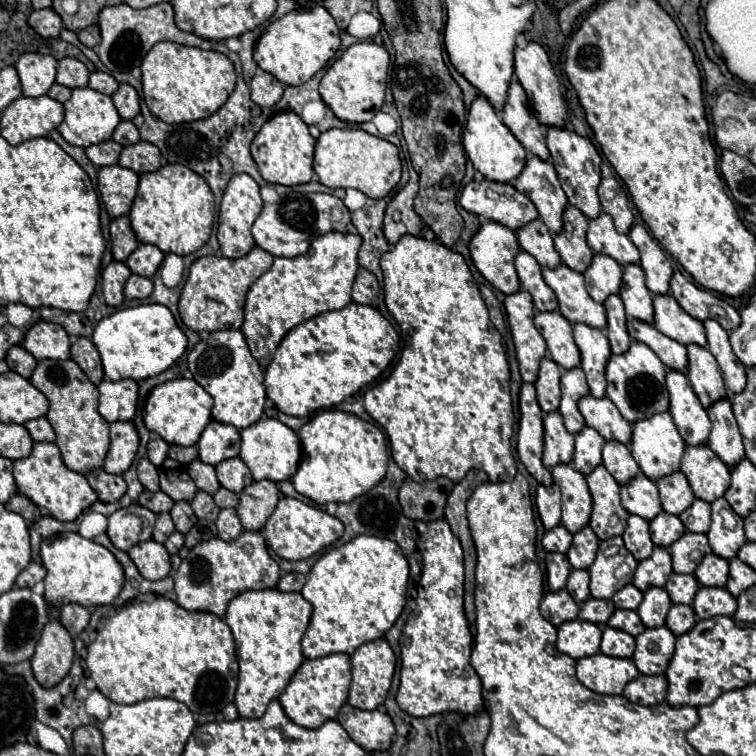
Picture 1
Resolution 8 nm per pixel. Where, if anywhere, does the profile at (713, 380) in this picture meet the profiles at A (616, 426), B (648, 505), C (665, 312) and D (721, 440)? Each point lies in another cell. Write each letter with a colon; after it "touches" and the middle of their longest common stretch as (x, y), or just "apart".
A: apart
B: apart
C: touches (696, 344)
D: touches (718, 400)

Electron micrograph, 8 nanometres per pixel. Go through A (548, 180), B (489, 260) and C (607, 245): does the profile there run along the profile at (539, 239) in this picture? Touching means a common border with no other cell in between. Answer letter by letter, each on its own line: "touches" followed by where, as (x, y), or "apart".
A: touches (546, 226)
B: touches (518, 241)
C: apart

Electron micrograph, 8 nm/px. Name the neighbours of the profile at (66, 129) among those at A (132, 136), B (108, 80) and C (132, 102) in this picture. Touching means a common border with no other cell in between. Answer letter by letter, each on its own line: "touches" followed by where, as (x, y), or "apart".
A: touches (115, 128)
B: touches (99, 91)
C: touches (116, 107)

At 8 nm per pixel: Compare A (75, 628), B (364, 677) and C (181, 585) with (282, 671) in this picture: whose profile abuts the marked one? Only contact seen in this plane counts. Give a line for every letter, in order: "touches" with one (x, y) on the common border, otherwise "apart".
A: apart
B: apart
C: touches (242, 592)

